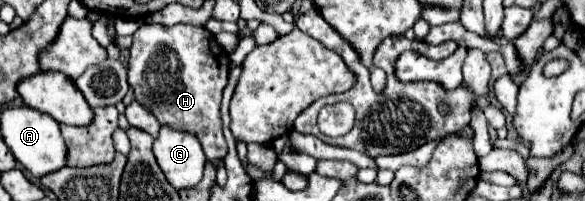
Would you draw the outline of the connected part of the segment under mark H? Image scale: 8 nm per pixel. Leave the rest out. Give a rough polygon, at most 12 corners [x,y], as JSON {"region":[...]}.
{"region":[[188,24],[134,32],[128,84],[160,124],[226,156],[230,60]]}

